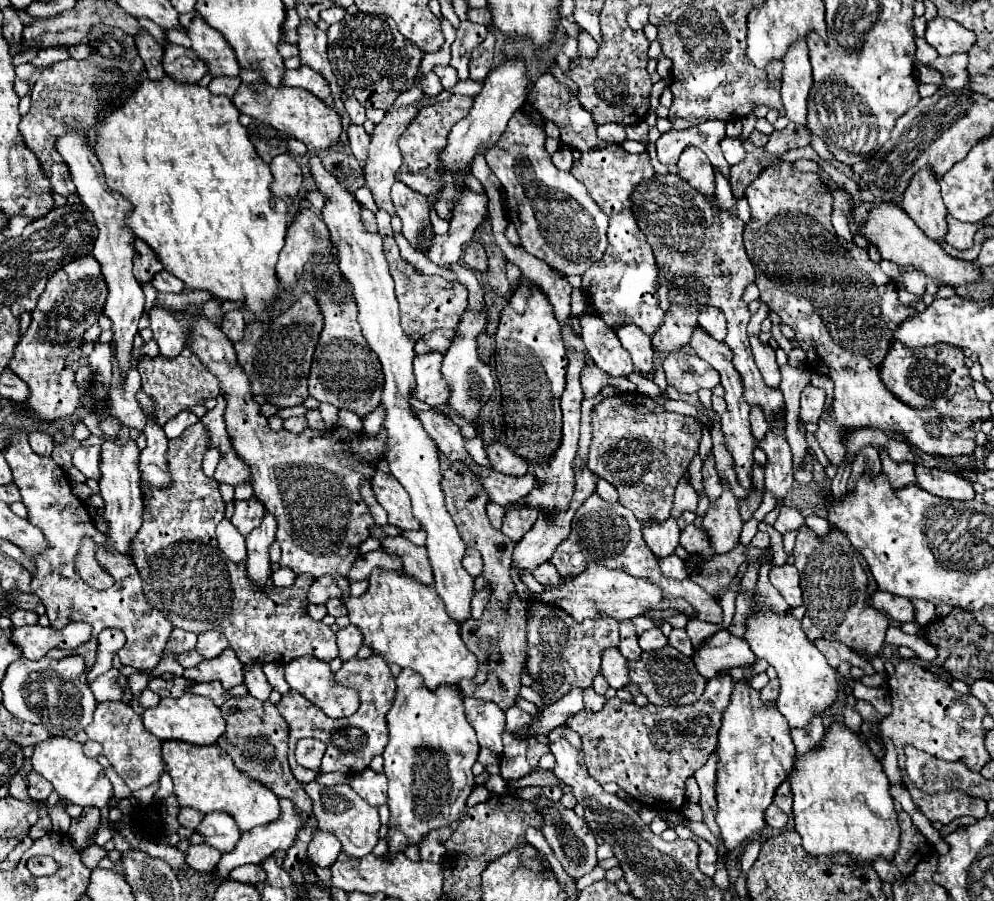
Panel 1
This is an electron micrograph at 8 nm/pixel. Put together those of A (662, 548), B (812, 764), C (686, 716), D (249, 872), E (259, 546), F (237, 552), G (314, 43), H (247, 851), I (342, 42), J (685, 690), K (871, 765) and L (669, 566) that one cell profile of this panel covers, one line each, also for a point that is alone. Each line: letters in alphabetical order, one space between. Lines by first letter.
A
B K
C
D
E
F
G
H
I
J
L

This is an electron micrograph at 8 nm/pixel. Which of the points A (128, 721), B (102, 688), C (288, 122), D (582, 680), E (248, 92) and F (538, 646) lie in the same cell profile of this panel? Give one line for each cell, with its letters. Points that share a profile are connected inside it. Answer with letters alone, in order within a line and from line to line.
A
B
C E
D F

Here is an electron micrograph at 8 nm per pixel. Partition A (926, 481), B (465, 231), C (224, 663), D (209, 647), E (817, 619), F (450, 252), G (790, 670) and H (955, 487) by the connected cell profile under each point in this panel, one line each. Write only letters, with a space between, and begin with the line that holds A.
A H
B F
C
D
E
G

